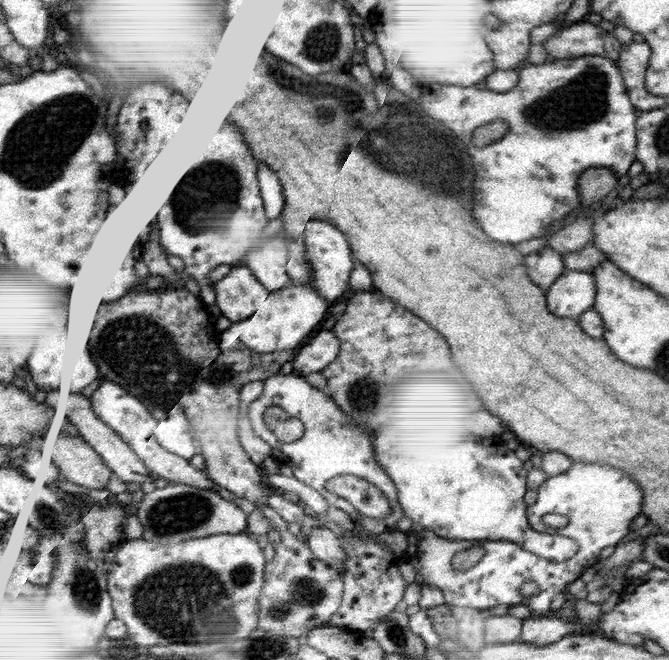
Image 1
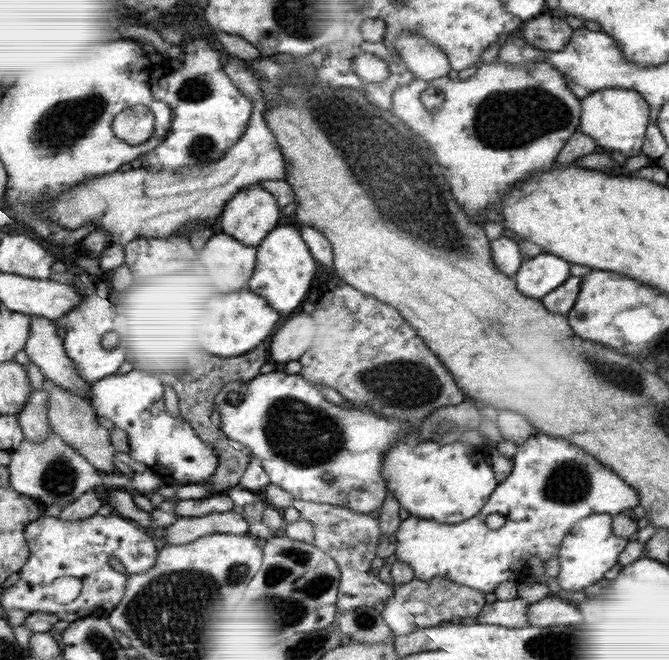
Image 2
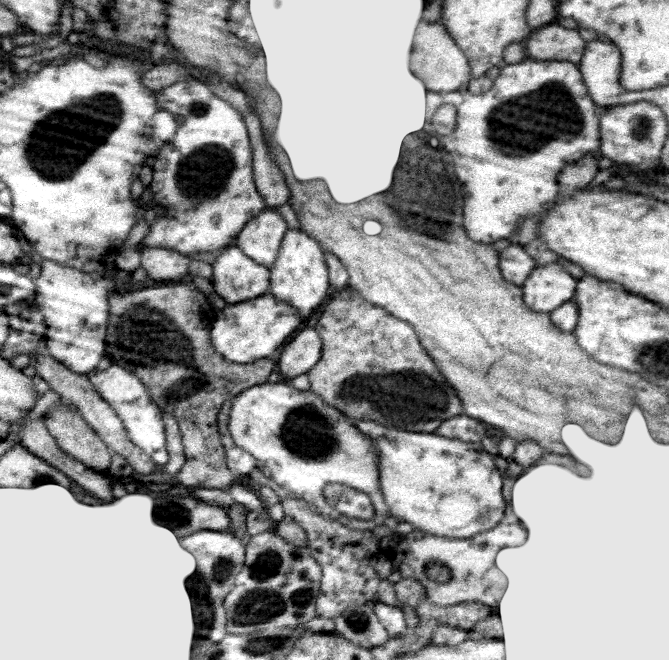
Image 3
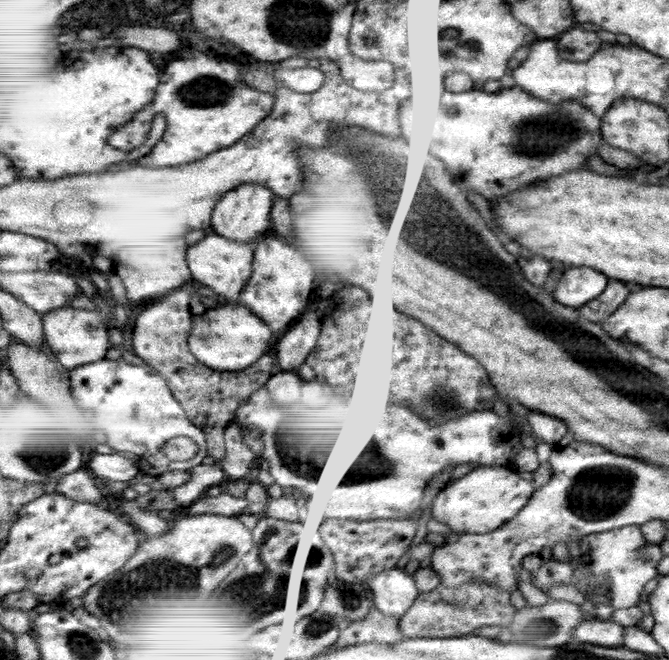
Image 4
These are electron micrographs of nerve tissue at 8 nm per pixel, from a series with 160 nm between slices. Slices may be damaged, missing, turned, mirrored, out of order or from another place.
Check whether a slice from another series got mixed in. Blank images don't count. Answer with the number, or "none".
none

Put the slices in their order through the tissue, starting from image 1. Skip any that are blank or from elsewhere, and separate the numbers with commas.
1, 3, 2, 4

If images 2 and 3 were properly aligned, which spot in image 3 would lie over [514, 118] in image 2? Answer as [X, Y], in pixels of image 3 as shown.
[526, 128]

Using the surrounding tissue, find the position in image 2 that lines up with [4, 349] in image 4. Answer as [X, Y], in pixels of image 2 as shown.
[21, 360]

